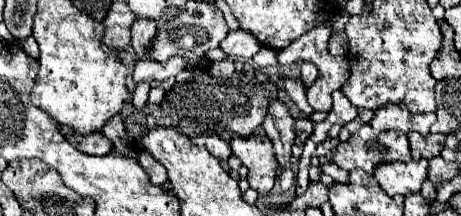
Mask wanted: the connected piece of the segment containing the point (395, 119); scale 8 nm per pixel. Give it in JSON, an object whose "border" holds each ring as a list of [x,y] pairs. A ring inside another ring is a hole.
{"border":[[[387,103],[379,109],[375,109],[375,115],[371,119],[371,127],[373,131],[397,131],[397,133],[421,133],[427,135],[429,127],[435,123],[435,113],[419,113],[419,115],[411,115],[411,111],[407,111],[407,107],[403,105],[393,105]]]}

